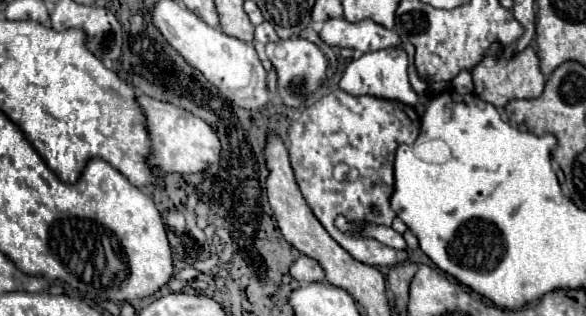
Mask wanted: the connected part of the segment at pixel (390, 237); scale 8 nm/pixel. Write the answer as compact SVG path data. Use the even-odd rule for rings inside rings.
M367 225L367 227L361 227L359 233L361 233L361 235L367 235L367 237L373 237L373 239L377 239L379 243L383 243L383 245L387 245L387 247L407 249L407 243L405 243L405 239L401 237L401 233L393 231L391 227L385 227L385 225Z

